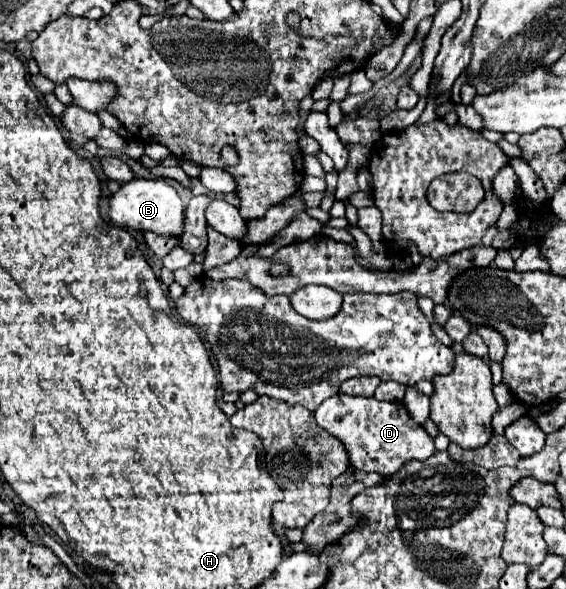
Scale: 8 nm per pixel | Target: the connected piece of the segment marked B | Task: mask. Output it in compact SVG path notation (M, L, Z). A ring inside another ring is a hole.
M138 179L124 183L110 199L108 217L112 223L136 229L136 231L154 231L158 235L180 235L184 227L184 207L172 185L162 179Z

